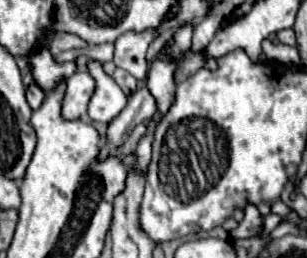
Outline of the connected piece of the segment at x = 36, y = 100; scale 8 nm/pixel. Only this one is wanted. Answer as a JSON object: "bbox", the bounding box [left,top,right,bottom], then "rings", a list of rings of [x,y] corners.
{"bbox":[27,84,43,108],"rings":[[[31,84],[31,86],[27,88],[27,100],[29,100],[29,104],[31,104],[33,108],[39,108],[41,102],[43,102],[43,90],[41,90],[37,84]]]}

